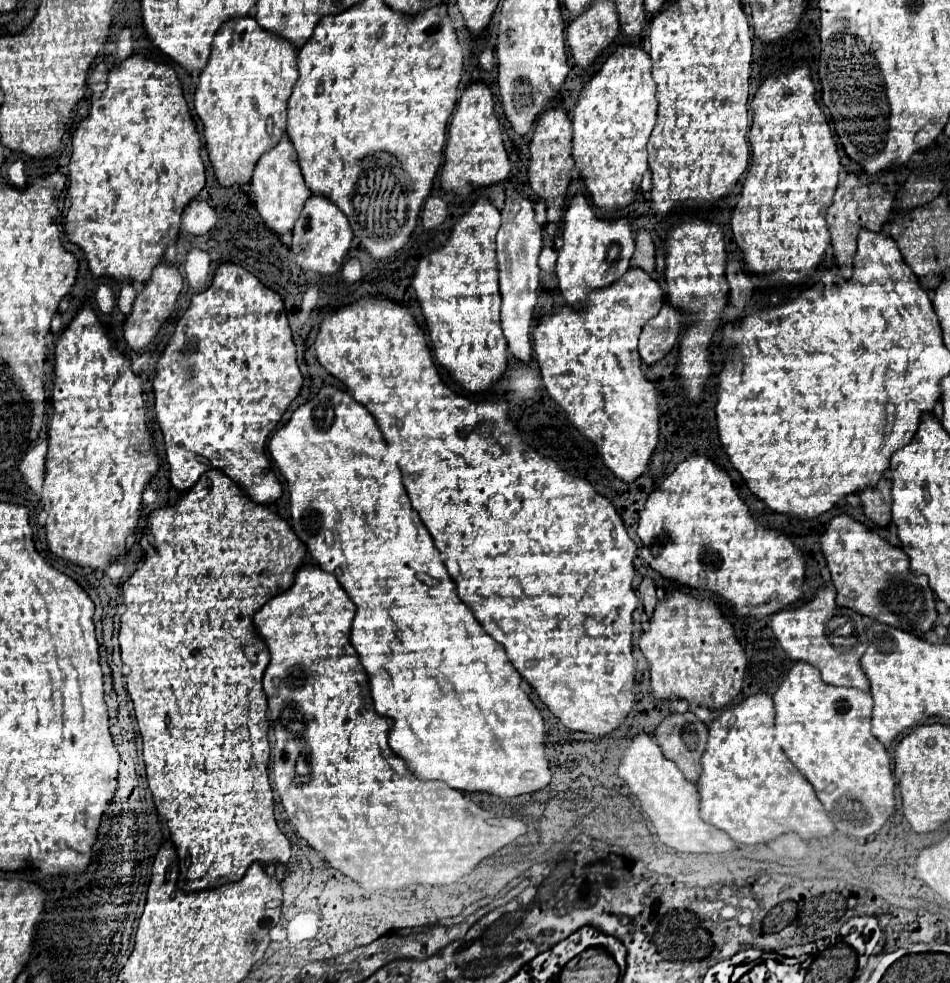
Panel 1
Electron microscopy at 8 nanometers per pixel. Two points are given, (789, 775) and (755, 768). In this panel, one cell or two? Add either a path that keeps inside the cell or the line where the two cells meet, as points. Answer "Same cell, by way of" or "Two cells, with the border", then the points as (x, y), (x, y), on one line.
Same cell, by way of (783, 771)

